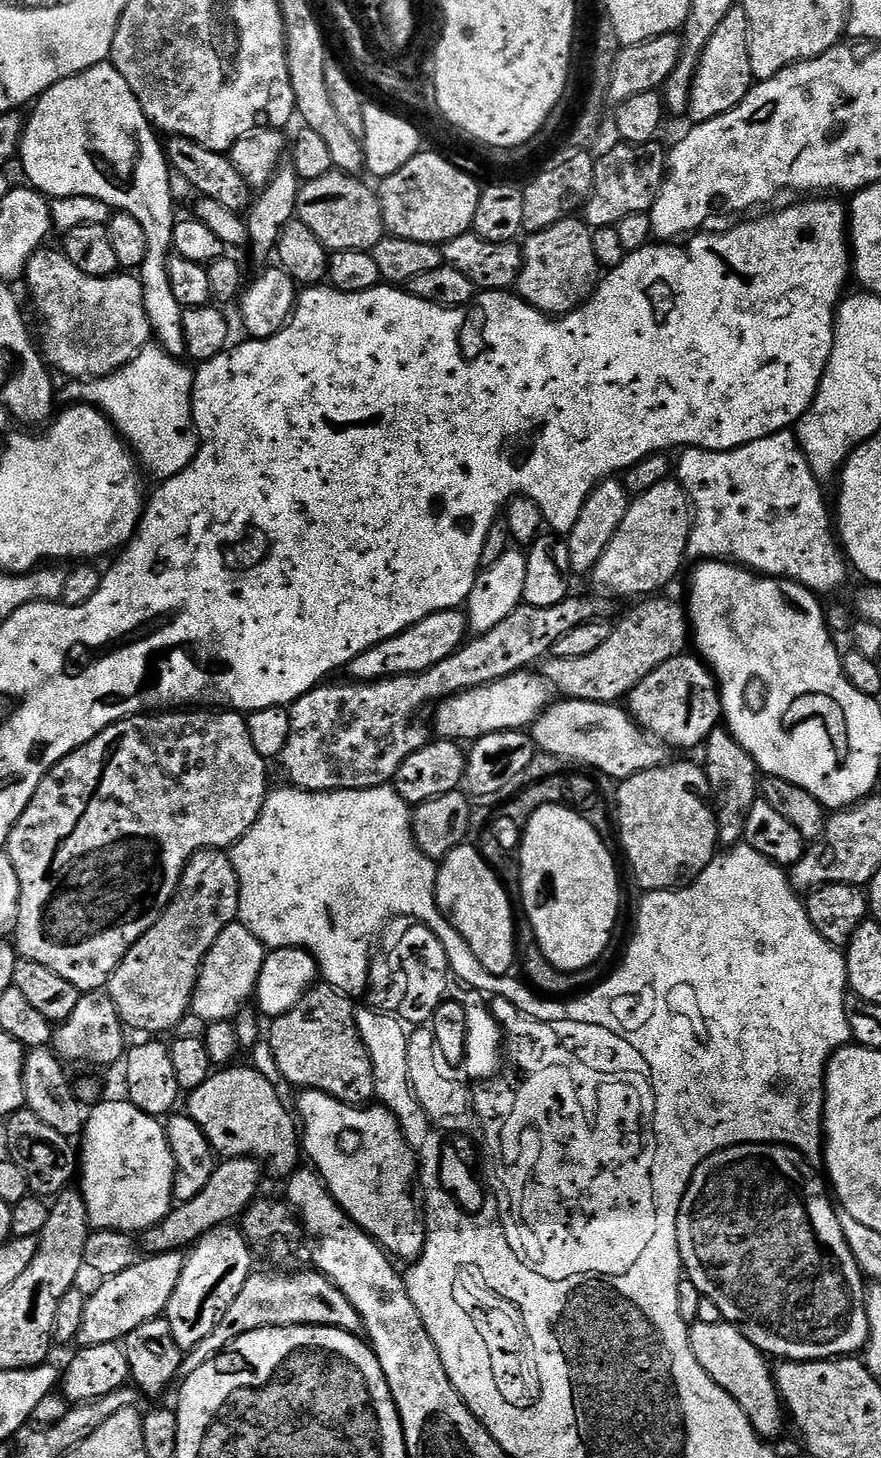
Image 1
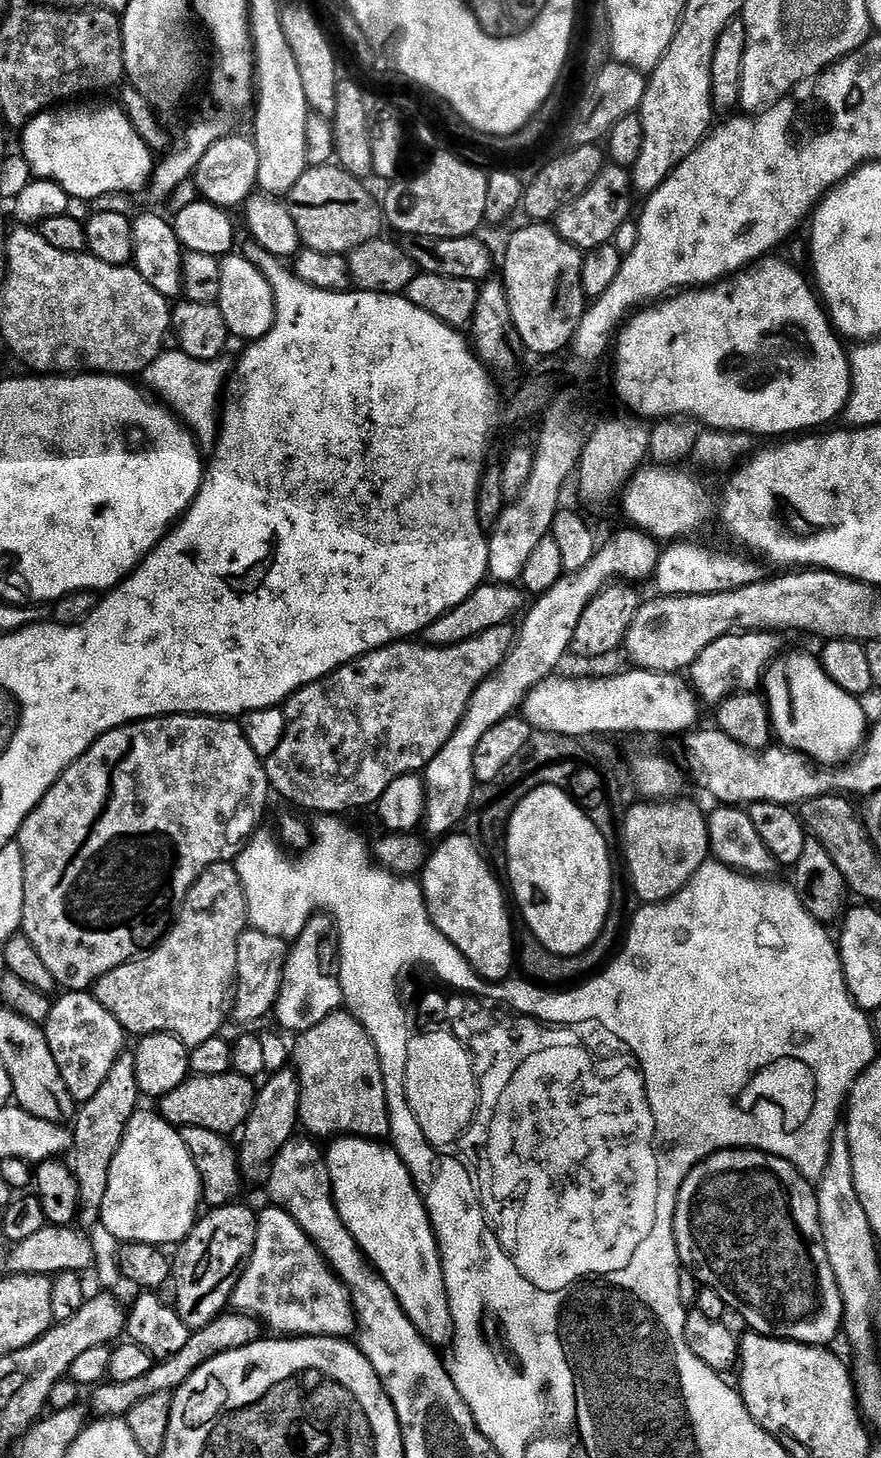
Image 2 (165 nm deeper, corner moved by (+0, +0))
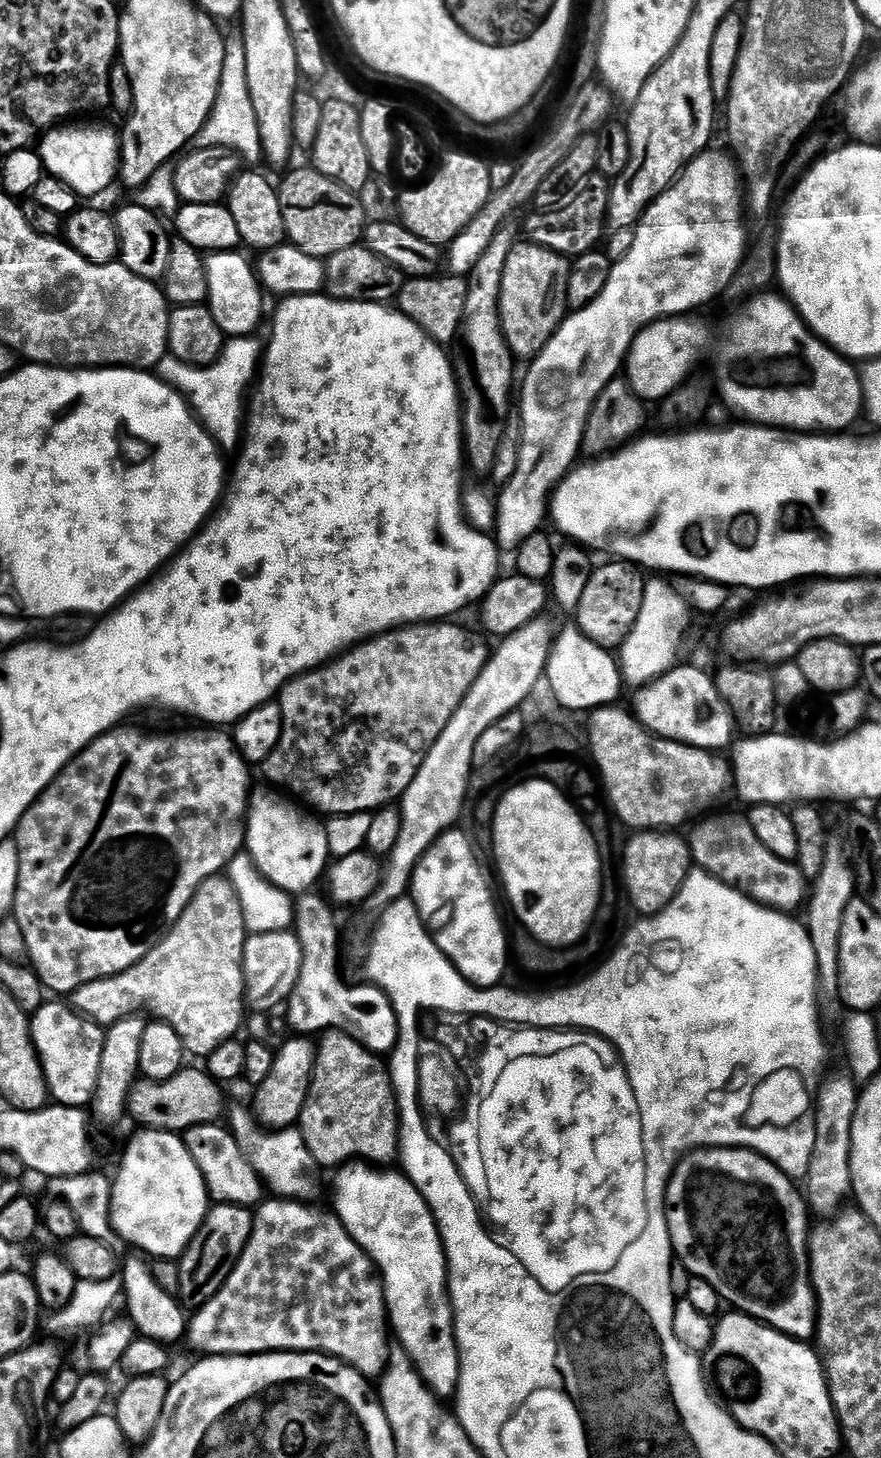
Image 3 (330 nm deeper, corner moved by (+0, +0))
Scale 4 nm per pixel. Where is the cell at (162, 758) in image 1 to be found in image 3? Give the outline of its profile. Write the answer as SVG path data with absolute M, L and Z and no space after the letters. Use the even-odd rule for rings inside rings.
M117 727L104 733L87 748L72 758L64 771L53 780L51 786L33 802L20 823L14 829L14 839L20 855L14 915L28 947L27 959L40 975L41 982L49 993L71 994L95 980L110 978L130 970L167 936L186 906L194 898L198 886L211 876L223 873L234 857L241 855L246 844L246 821L248 801L253 787L248 773L250 764L242 757L235 739L228 736L146 736L132 728Z

